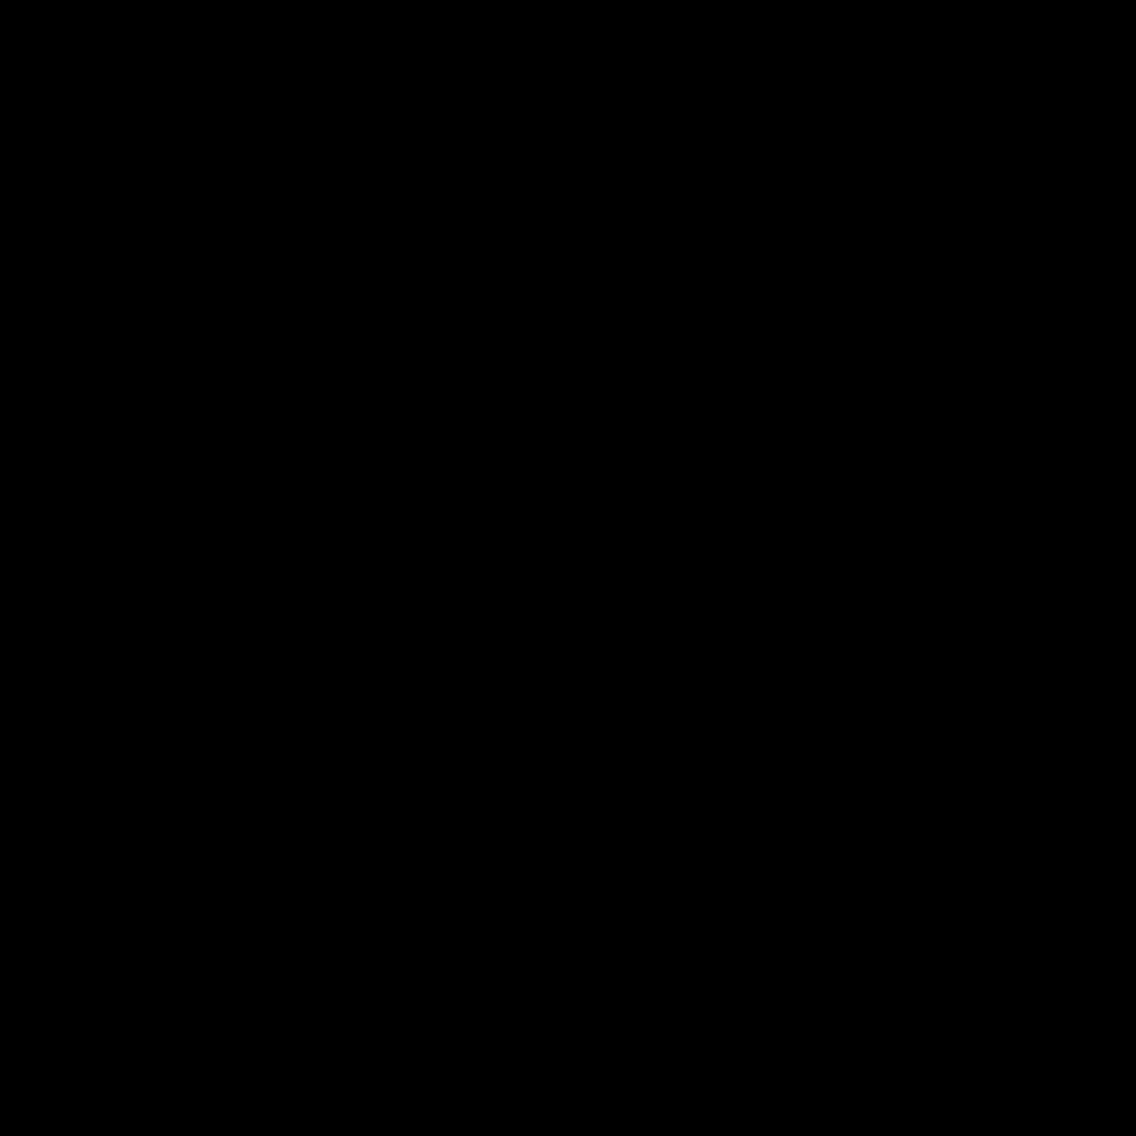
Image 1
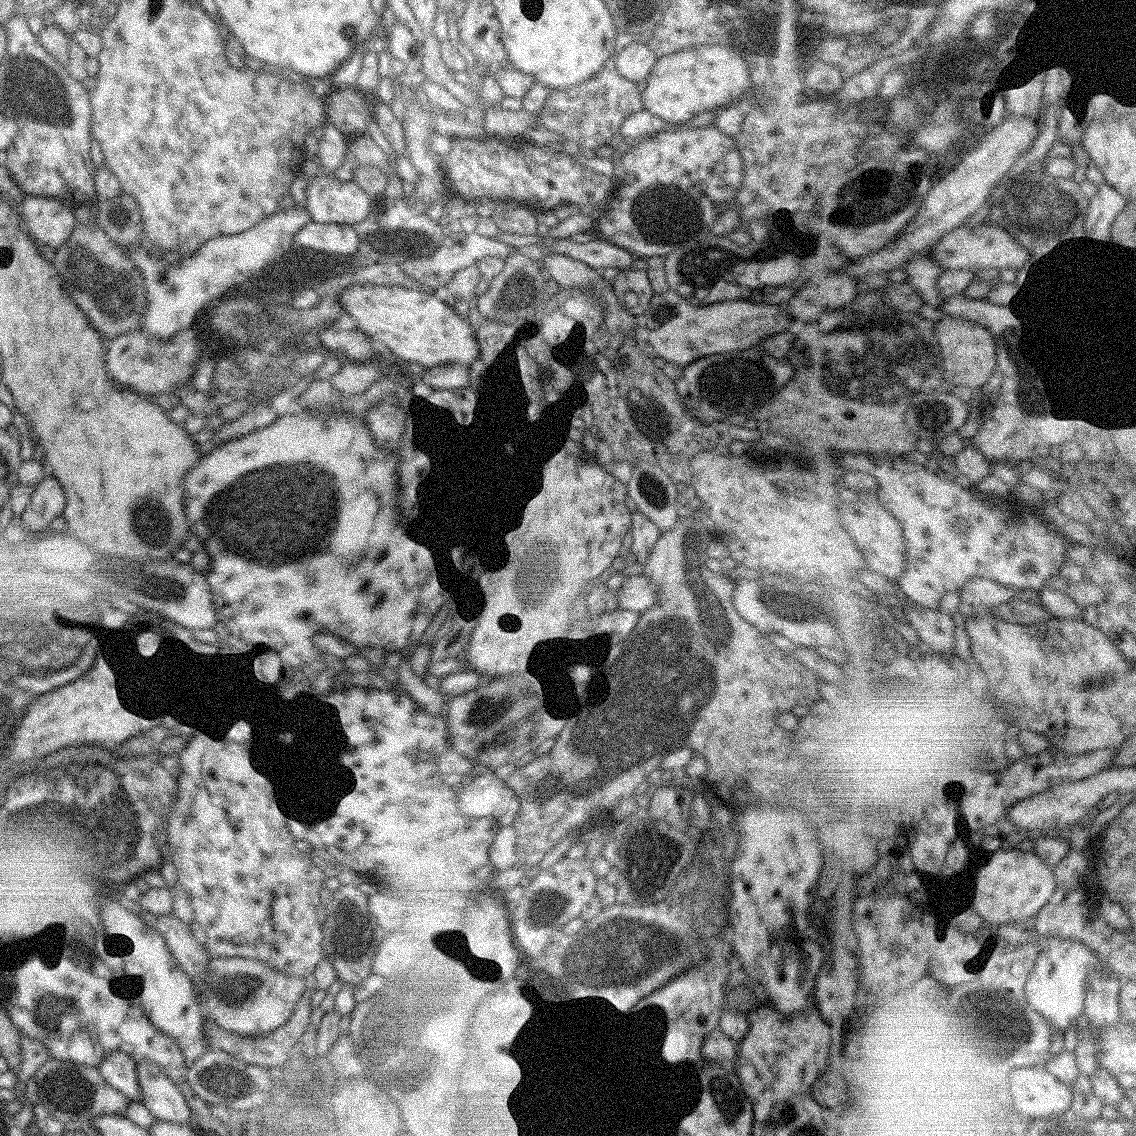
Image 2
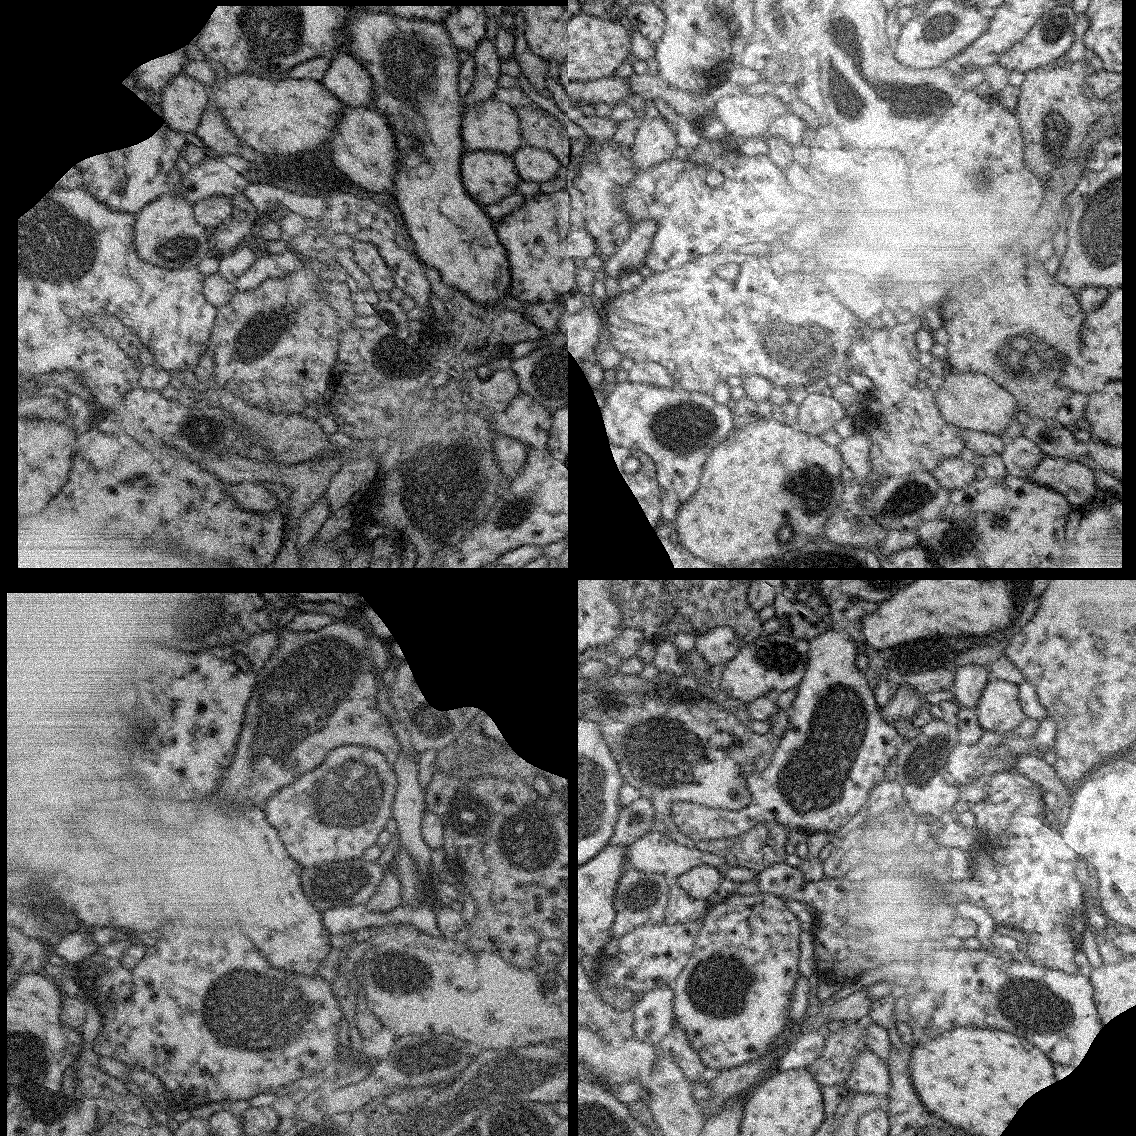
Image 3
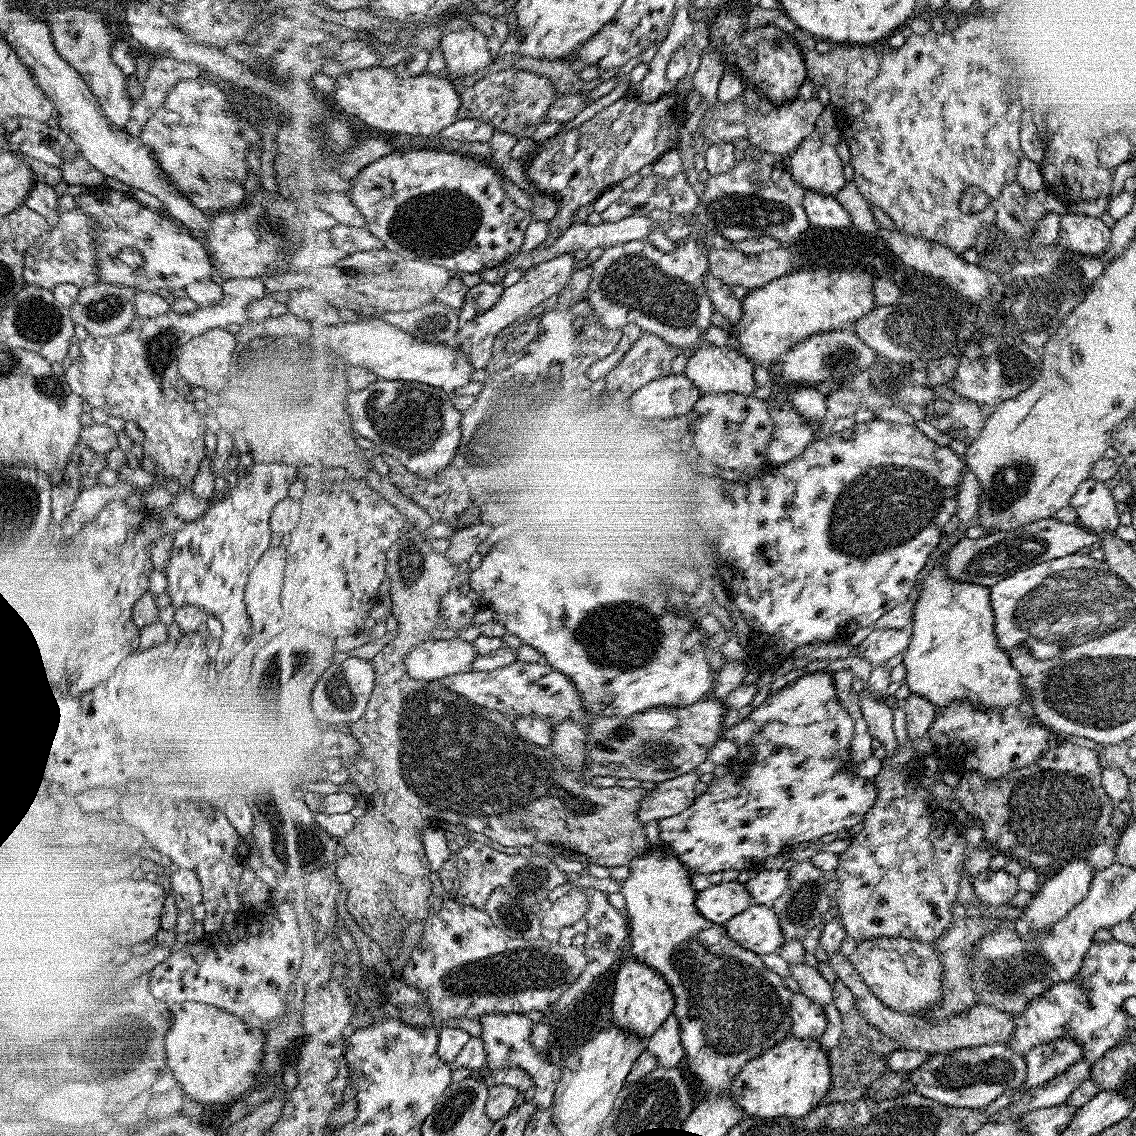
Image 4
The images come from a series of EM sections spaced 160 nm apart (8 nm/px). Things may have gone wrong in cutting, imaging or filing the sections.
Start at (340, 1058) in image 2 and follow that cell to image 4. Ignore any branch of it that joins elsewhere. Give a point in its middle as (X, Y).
(808, 1016)

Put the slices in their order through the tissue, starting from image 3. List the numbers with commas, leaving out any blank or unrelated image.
3, 4, 2

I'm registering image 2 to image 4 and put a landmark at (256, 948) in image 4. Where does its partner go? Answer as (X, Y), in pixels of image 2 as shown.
(890, 912)

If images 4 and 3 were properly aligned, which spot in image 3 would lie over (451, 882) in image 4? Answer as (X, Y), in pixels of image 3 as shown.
(339, 411)

